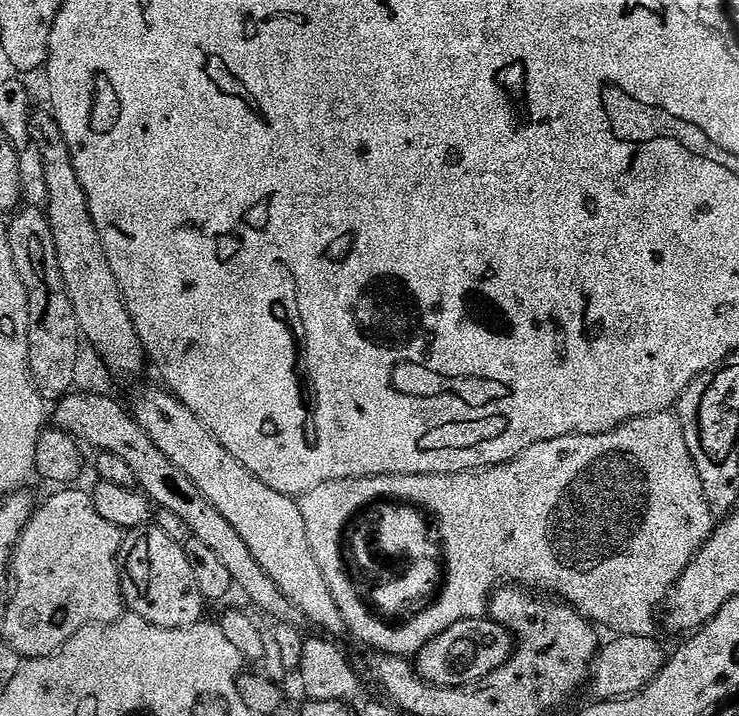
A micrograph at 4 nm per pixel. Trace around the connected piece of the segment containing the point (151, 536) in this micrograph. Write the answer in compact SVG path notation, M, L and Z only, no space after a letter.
M155 523L131 529L120 546L120 585L127 611L159 628L189 628L205 619L206 601L198 590L184 546L162 534Z

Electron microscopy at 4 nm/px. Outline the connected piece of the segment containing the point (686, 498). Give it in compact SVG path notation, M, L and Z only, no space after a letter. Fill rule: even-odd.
M671 411L629 420L621 428L615 428L612 432L603 432L597 436L563 436L546 442L538 442L527 448L522 454L515 456L510 462L495 464L492 468L475 472L457 472L455 476L367 476L361 480L326 482L322 486L314 486L314 490L299 497L298 503L302 510L302 519L306 522L310 550L314 550L314 558L318 558L318 566L322 566L322 574L334 594L334 602L338 602L338 610L342 610L342 618L347 631L353 632L362 643L369 644L376 652L405 658L415 657L416 653L422 650L422 646L426 646L435 636L442 634L442 630L463 620L481 619L487 613L488 601L492 599L492 593L496 591L501 582L511 582L513 585L523 586L528 590L539 590L544 594L555 594L563 603L571 604L581 616L597 625L605 624L606 627L613 628L613 633L621 636L651 636L657 631L655 628L658 628L658 609L663 605L668 591L676 585L678 578L686 570L686 566L690 566L690 562L696 557L700 547L707 542L708 537L714 531L714 513L706 502L706 494L702 490L702 478L698 478L694 458L690 458L690 450L686 446L680 417ZM378 495L398 495L405 499L416 500L417 503L428 504L428 508L437 512L444 528L448 559L451 564L448 591L444 593L444 599L440 600L440 604L436 608L432 608L431 612L427 612L427 615L420 616L416 623L408 625L408 628L400 629L400 631L383 628L375 620L369 619L367 612L357 603L355 596L345 591L344 572L340 567L340 556L337 555L337 532L340 532L340 525L343 524L345 516L348 516L348 512L352 511L352 508L356 508L356 504L363 504L365 500L370 500L372 496Z

